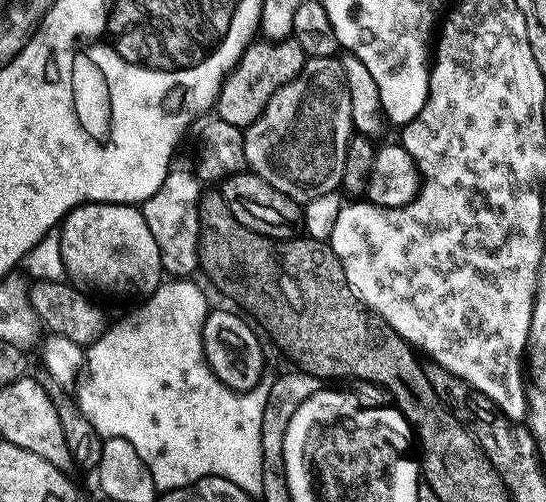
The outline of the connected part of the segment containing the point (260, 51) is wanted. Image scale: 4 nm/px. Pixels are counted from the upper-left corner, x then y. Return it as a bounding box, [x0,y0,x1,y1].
[216,40,308,128]

